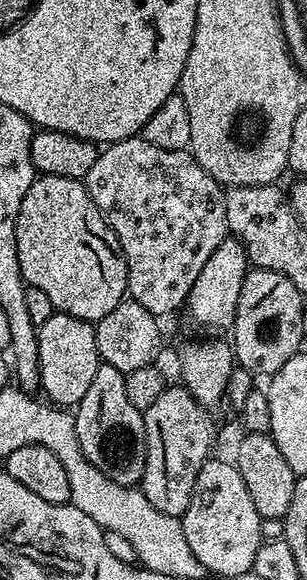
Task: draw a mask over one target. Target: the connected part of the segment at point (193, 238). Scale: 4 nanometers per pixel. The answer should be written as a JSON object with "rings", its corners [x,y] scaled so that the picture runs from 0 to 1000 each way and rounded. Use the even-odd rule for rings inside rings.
{"rings":[[[459,233],[401,236],[349,250],[358,252],[336,255],[313,281],[300,281],[300,295],[280,298],[274,317],[300,350],[313,350],[365,398],[378,398],[378,412],[391,412],[417,460],[410,503],[420,517],[456,522],[472,533],[502,526],[603,528],[638,474],[664,467],[664,453],[678,453],[691,433],[704,433],[743,405],[726,321],[691,309],[691,302],[638,281],[632,266],[606,257],[505,253]]]}

